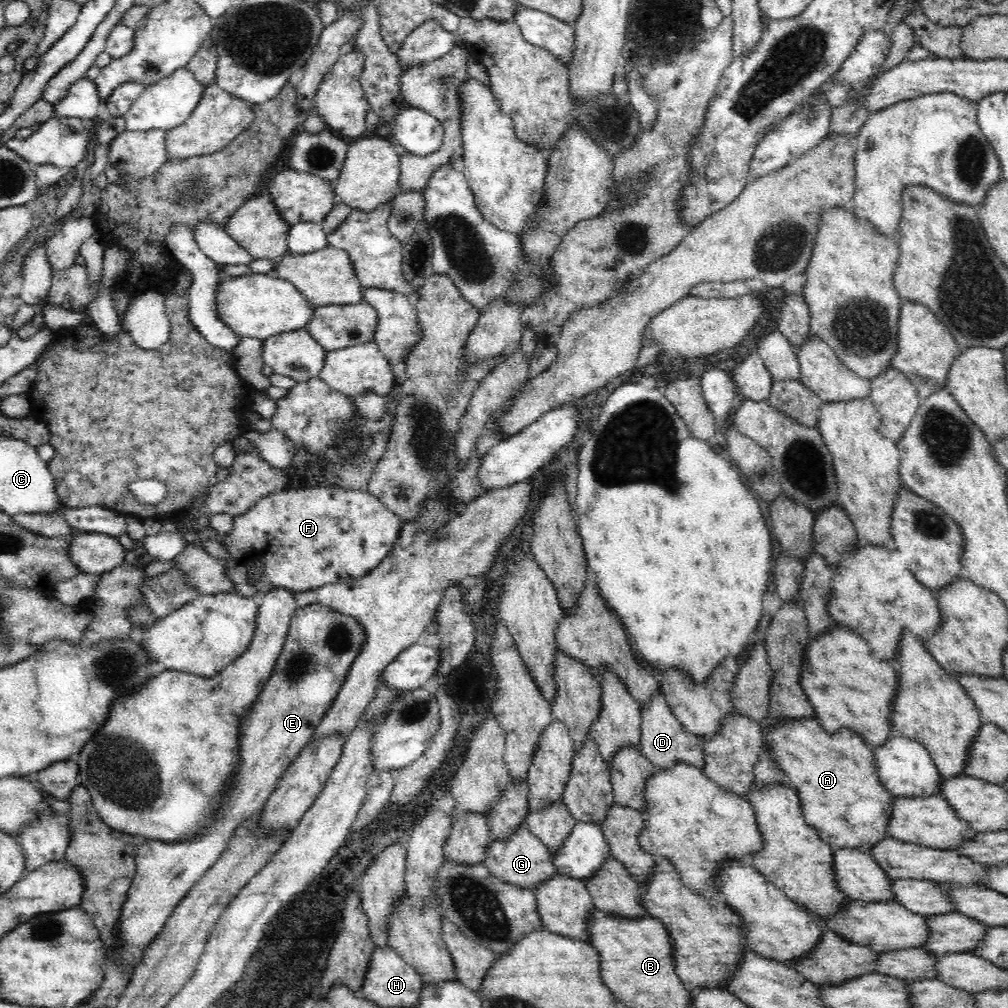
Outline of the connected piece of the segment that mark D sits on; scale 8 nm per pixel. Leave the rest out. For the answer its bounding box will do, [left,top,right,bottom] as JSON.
[639,694,704,770]

